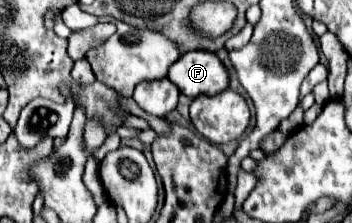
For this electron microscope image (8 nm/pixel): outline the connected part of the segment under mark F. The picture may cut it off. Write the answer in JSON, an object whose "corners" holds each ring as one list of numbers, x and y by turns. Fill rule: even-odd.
{"corners":[[203,50,183,54,175,64,171,64,167,78,189,98,197,98,201,94,215,96,229,86,227,70,217,54]]}

